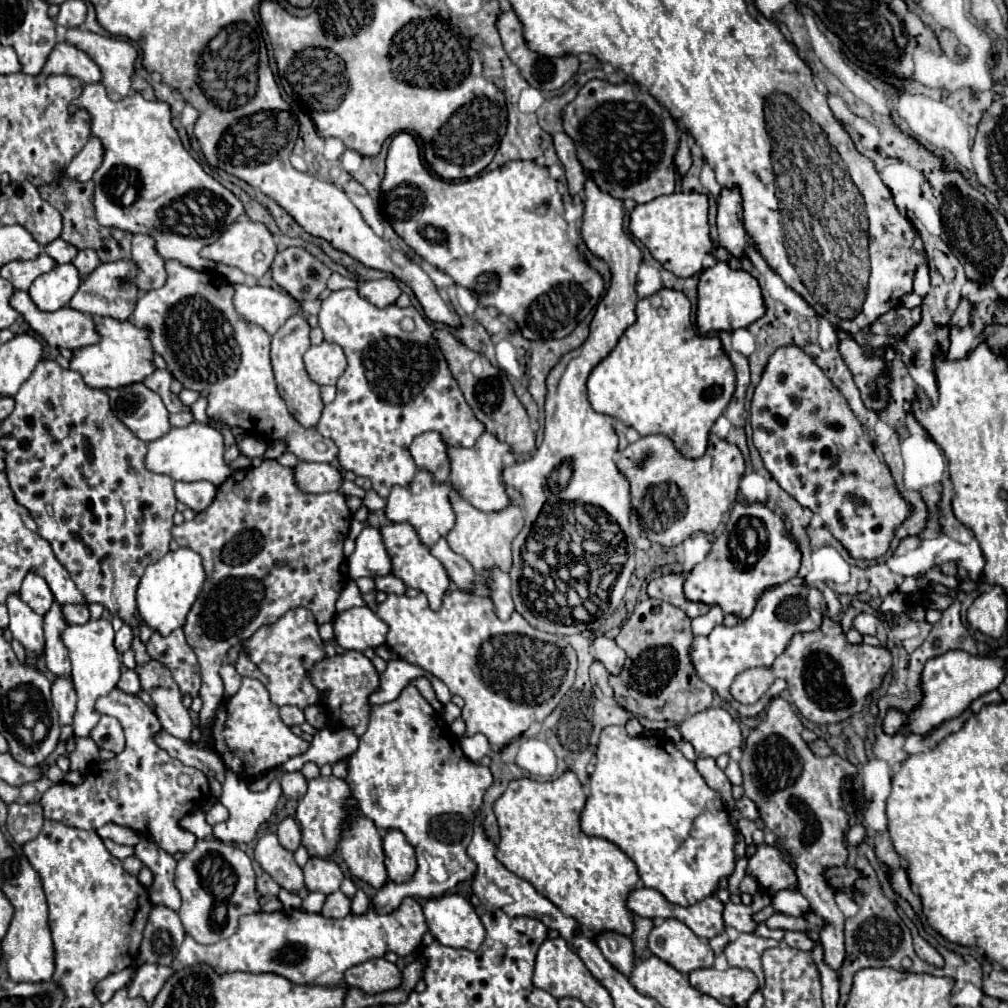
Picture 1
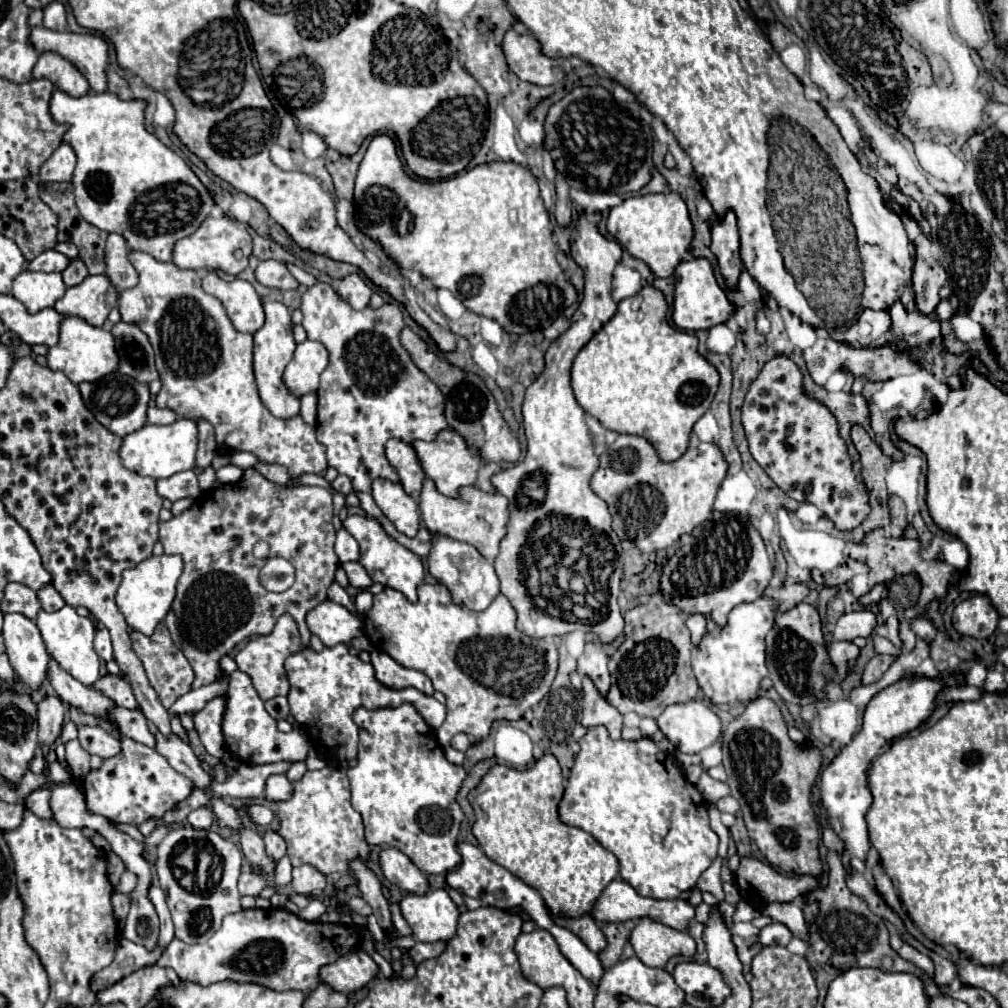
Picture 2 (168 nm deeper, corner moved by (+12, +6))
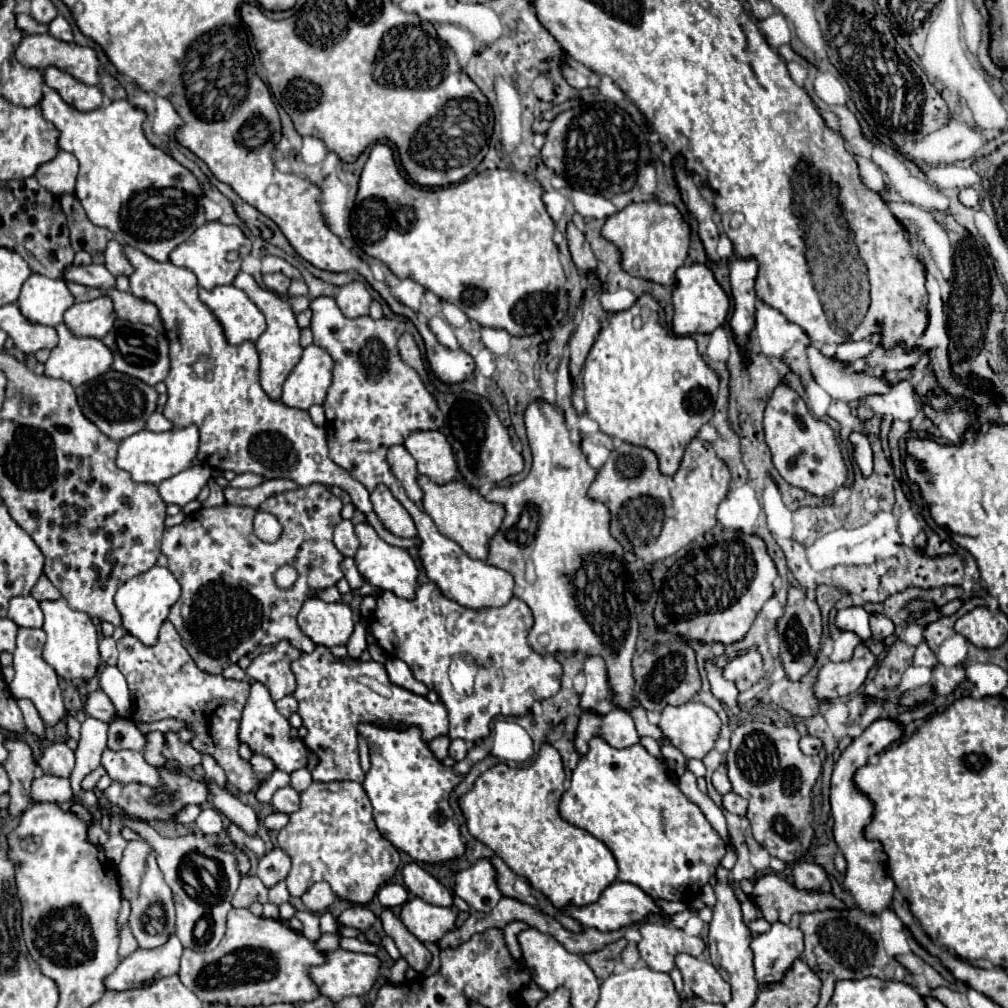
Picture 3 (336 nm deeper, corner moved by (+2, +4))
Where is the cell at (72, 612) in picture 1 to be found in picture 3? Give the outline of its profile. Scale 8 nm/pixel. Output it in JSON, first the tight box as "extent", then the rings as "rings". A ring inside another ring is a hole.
{"extent":[32,576,62,602],"rings":[[[40,576],[38,584],[36,584],[34,590],[32,590],[32,596],[34,596],[36,600],[40,600],[40,602],[44,602],[44,600],[60,600],[60,598],[62,598],[60,590],[58,590],[46,576]]]}

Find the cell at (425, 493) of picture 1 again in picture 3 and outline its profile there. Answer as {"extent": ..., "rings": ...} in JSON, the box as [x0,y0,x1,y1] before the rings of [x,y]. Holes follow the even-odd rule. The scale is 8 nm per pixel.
{"extent":[372,484,416,538],"rings":[[[380,484],[376,486],[376,490],[372,492],[372,504],[374,510],[378,514],[378,518],[384,522],[384,526],[394,534],[394,536],[402,536],[402,538],[416,538],[416,526],[412,516],[408,514],[408,510],[392,496],[390,488]]]}

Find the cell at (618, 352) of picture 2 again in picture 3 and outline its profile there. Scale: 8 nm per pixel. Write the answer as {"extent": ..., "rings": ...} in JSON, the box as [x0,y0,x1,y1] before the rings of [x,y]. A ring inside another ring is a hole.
{"extent":[582,294,718,476],"rings":[[[644,294],[628,310],[616,312],[610,324],[600,330],[592,350],[588,352],[582,388],[586,400],[586,412],[598,422],[600,430],[612,438],[624,442],[646,446],[660,458],[662,474],[672,476],[684,456],[686,446],[696,438],[702,424],[710,422],[714,416],[714,404],[718,396],[718,374],[702,360],[698,354],[696,340],[690,336],[676,336],[666,326],[664,308],[652,294]]]}

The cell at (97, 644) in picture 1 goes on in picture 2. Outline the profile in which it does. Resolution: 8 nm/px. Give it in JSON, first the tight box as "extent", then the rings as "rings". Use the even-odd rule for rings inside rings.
{"extent":[36,606,100,686],"rings":[[[64,606],[56,612],[40,610],[38,618],[36,618],[36,626],[42,634],[48,656],[52,660],[56,660],[62,670],[66,670],[72,678],[80,680],[84,686],[90,686],[98,680],[98,676],[100,676],[100,658],[98,658],[96,650],[92,646],[96,628],[94,628],[90,618],[82,618],[82,616],[76,614],[76,610],[72,606]]]}

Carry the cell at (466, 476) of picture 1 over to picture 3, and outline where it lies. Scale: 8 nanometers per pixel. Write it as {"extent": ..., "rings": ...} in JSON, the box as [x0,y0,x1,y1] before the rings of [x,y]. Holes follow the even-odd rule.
{"extent":[404,432,462,484],"rings":[[[412,432],[404,446],[416,458],[418,472],[436,484],[448,484],[462,478],[456,468],[456,454],[442,432]]]}

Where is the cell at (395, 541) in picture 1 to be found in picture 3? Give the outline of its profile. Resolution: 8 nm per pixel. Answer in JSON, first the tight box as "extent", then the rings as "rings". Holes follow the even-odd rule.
{"extent":[354,522,420,600],"rings":[[[368,522],[356,524],[356,536],[360,538],[360,548],[358,548],[358,554],[354,556],[354,562],[360,570],[360,574],[380,590],[390,590],[400,598],[412,600],[412,596],[416,596],[420,570],[418,570],[414,558],[408,554],[408,550],[386,544]]]}

